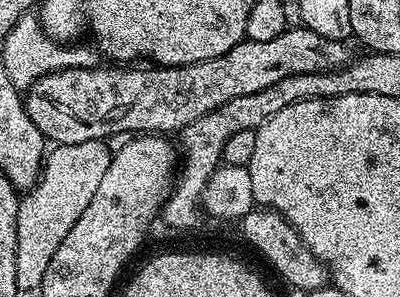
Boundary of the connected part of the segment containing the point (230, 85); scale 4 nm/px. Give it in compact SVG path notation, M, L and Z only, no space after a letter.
M290 27L283 35L271 39L268 43L255 43L243 39L231 51L215 59L207 59L190 65L162 65L137 69L141 67L90 67L88 69L60 69L38 79L24 94L25 113L39 127L39 131L54 146L85 143L87 140L111 138L112 133L129 133L127 135L177 135L195 119L203 119L211 111L223 107L239 95L251 95L254 91L263 91L279 79L289 75L307 75L308 73L325 73L329 69L339 69L351 60L349 45L344 41L332 41L321 38L304 27Z

